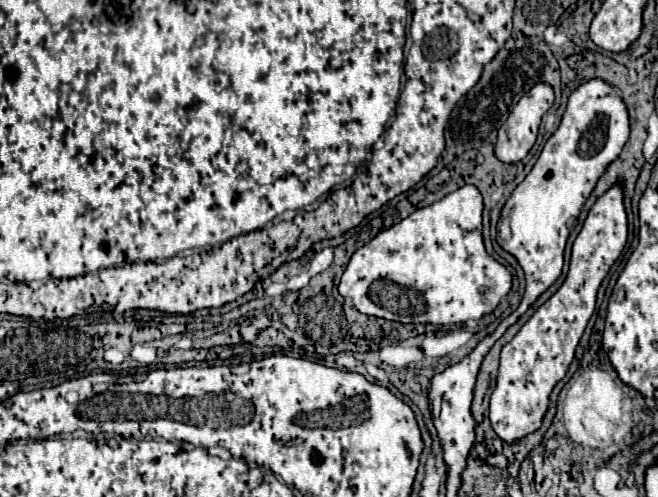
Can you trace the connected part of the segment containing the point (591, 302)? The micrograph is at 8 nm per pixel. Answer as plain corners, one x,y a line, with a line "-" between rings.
616,182
590,208
586,222
572,246
570,270
560,290
548,302
544,302
514,336
514,340
502,348
496,390
490,396
490,422
494,432
506,444
516,444
542,426
548,412
550,394
566,376
584,328
594,314
598,288
612,264
622,254
626,242
628,216
622,184

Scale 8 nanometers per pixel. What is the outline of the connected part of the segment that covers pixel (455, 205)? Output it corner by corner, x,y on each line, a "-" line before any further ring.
462,186
442,200
416,210
402,222
380,232
368,244
354,252
342,280
340,294
350,298
358,312
402,324
452,326
478,320
500,304
512,288
512,274
498,264
482,242
482,196
476,186

